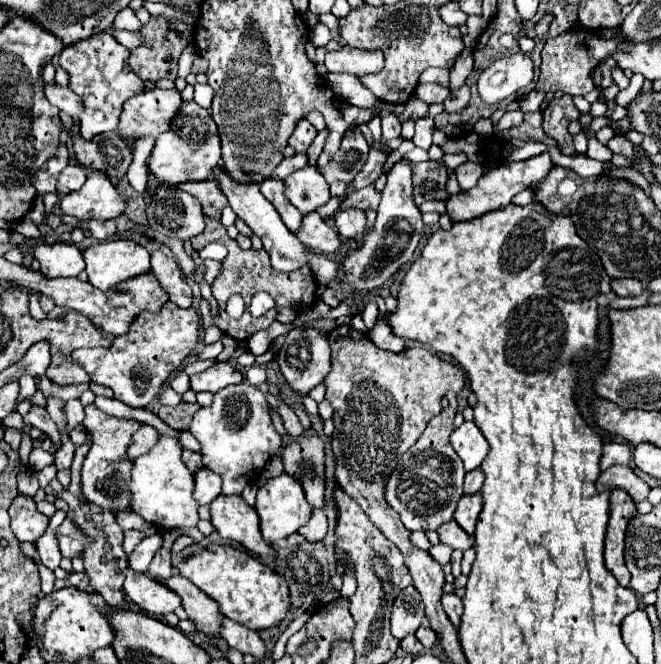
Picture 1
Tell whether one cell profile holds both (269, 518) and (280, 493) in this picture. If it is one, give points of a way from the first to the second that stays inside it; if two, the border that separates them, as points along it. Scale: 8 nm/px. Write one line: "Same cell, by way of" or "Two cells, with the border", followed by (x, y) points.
Same cell, by way of (278, 506)

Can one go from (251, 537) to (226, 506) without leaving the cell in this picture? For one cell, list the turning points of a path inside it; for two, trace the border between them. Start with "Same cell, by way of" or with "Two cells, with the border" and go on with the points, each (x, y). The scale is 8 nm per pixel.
Same cell, by way of (243, 520)

